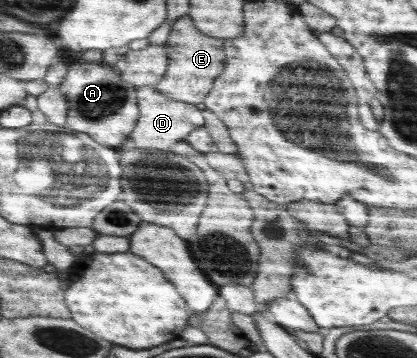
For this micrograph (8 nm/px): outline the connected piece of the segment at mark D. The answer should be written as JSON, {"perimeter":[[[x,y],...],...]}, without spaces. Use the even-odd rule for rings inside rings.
{"perimeter":[[[153,86],[137,87],[137,99],[139,110],[139,122],[135,130],[131,132],[131,145],[137,148],[155,148],[155,150],[167,150],[175,142],[183,140],[187,134],[191,134],[197,126],[203,126],[203,114],[199,108],[181,102],[179,100],[169,100],[163,96]]]}

